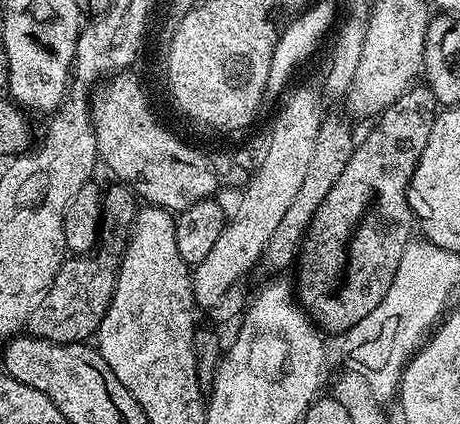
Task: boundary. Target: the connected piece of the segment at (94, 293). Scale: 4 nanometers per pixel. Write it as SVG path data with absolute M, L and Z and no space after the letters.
M104 233L101 242L94 256L71 256L60 266L41 304L31 313L29 330L34 337L50 342L86 343L90 339L87 337L98 331L115 291L115 275L121 261L117 235Z

